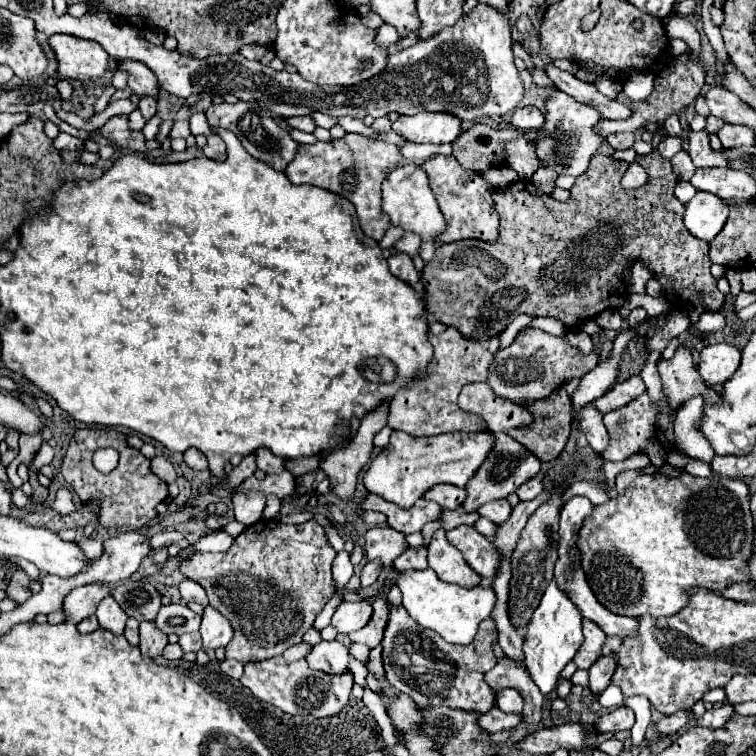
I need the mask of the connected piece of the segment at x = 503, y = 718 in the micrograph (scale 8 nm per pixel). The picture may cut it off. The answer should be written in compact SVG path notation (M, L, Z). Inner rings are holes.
M492 708L490 712L482 714L482 716L478 718L478 724L480 724L480 728L482 728L484 732L494 734L494 732L500 732L500 730L510 730L510 728L514 728L514 726L520 722L520 718L522 718L522 716L504 714L500 712L498 708Z

